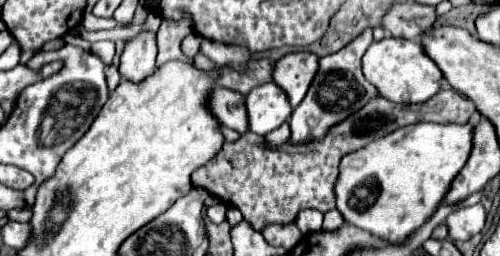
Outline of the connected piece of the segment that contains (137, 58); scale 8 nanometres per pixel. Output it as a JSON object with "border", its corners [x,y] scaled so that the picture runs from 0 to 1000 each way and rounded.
{"border":[[[284,121],[268,152],[252,160],[240,230],[240,285],[260,316],[284,316],[288,301],[304,293],[308,270],[312,270],[312,129]]]}

